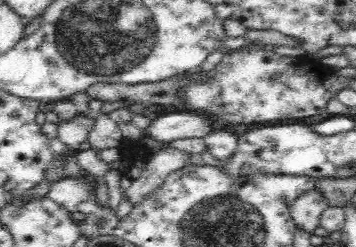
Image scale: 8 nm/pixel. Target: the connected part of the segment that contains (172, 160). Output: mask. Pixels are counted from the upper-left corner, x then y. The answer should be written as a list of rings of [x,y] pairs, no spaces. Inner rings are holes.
[[[171,146],[158,150],[147,161],[139,177],[132,179],[131,186],[126,190],[130,204],[138,204],[140,198],[150,194],[152,190],[156,190],[156,186],[160,186],[166,176],[192,164],[190,162],[191,156],[192,154]]]

